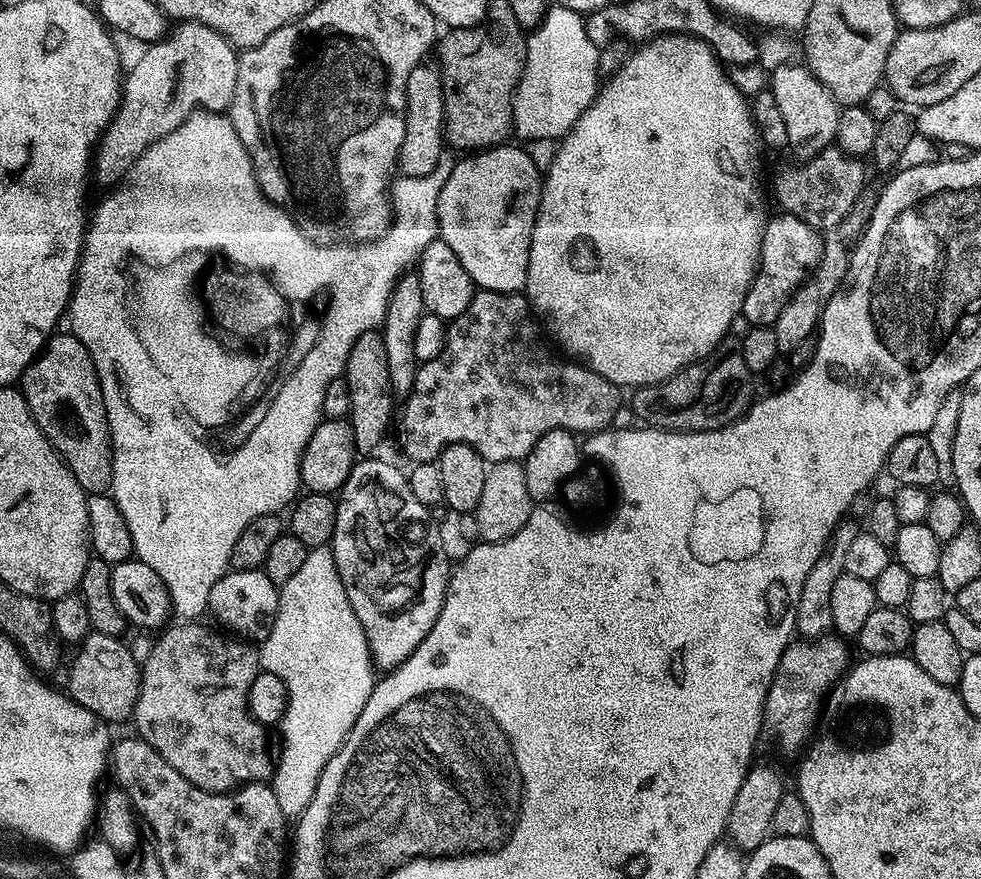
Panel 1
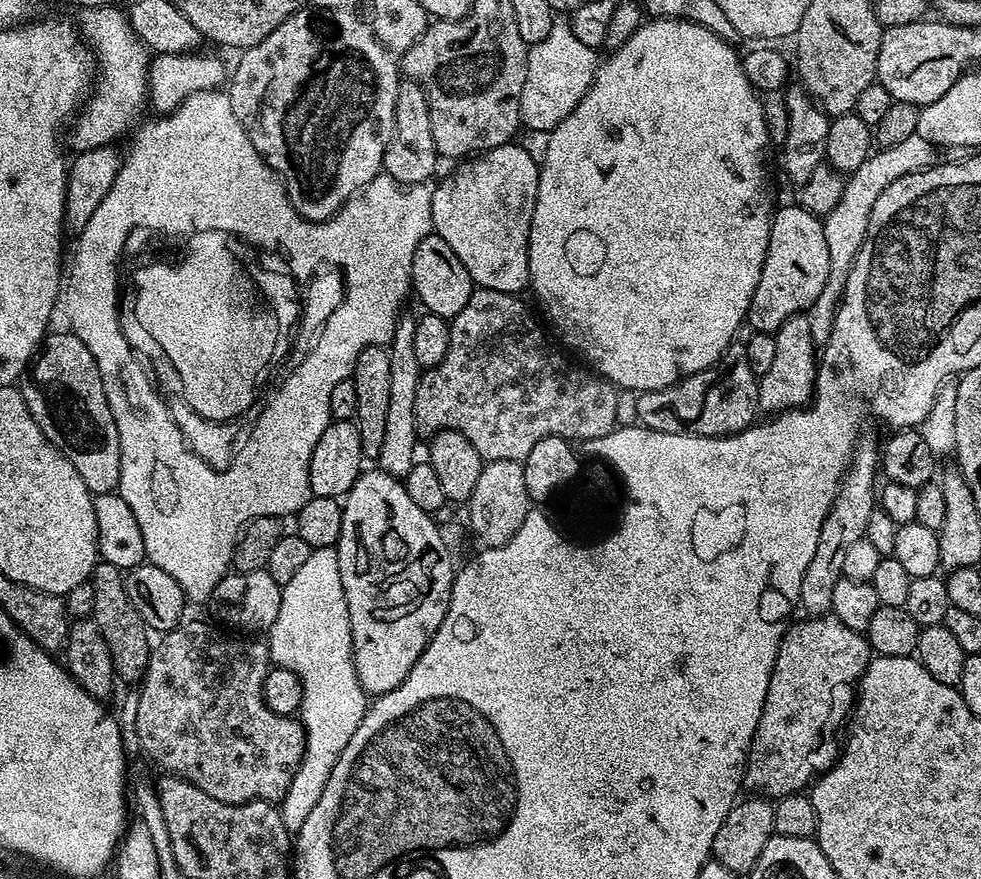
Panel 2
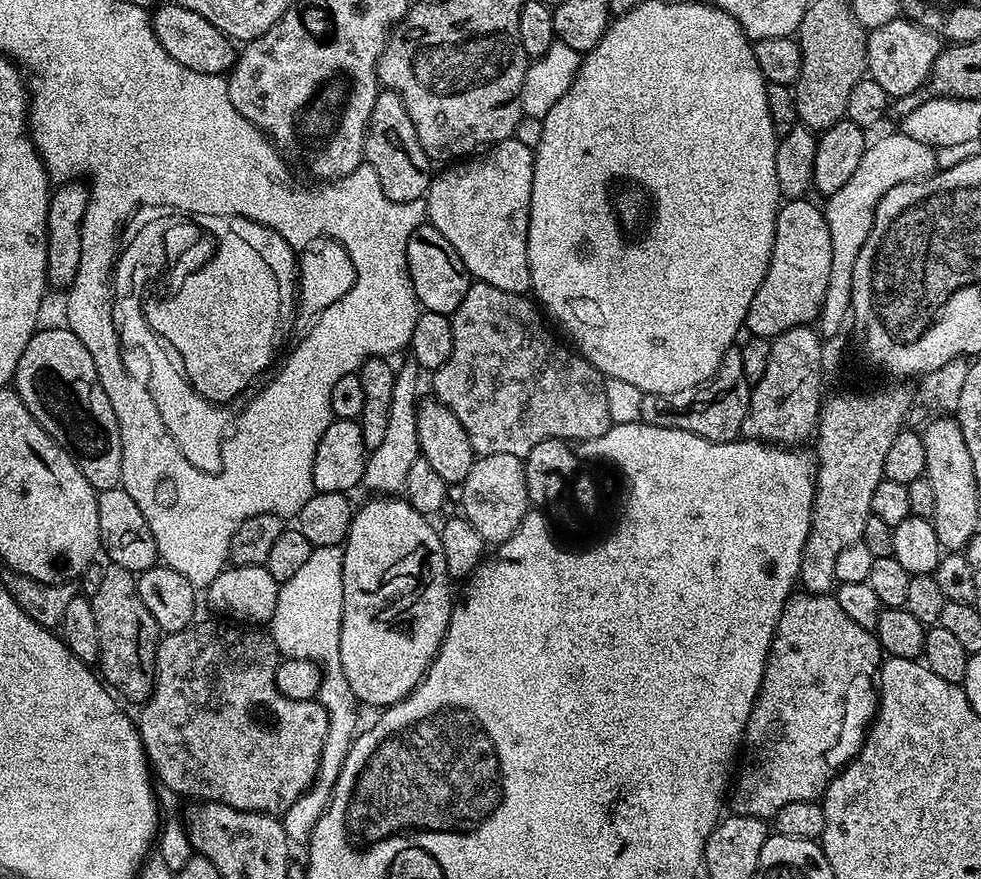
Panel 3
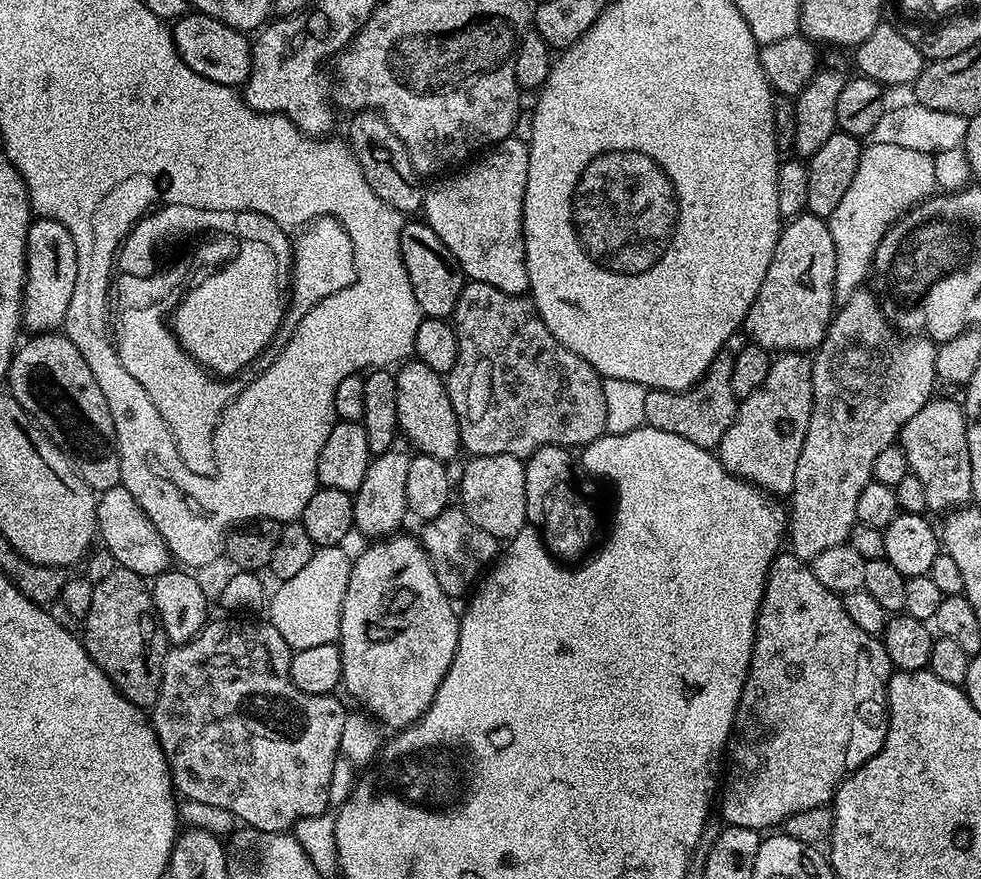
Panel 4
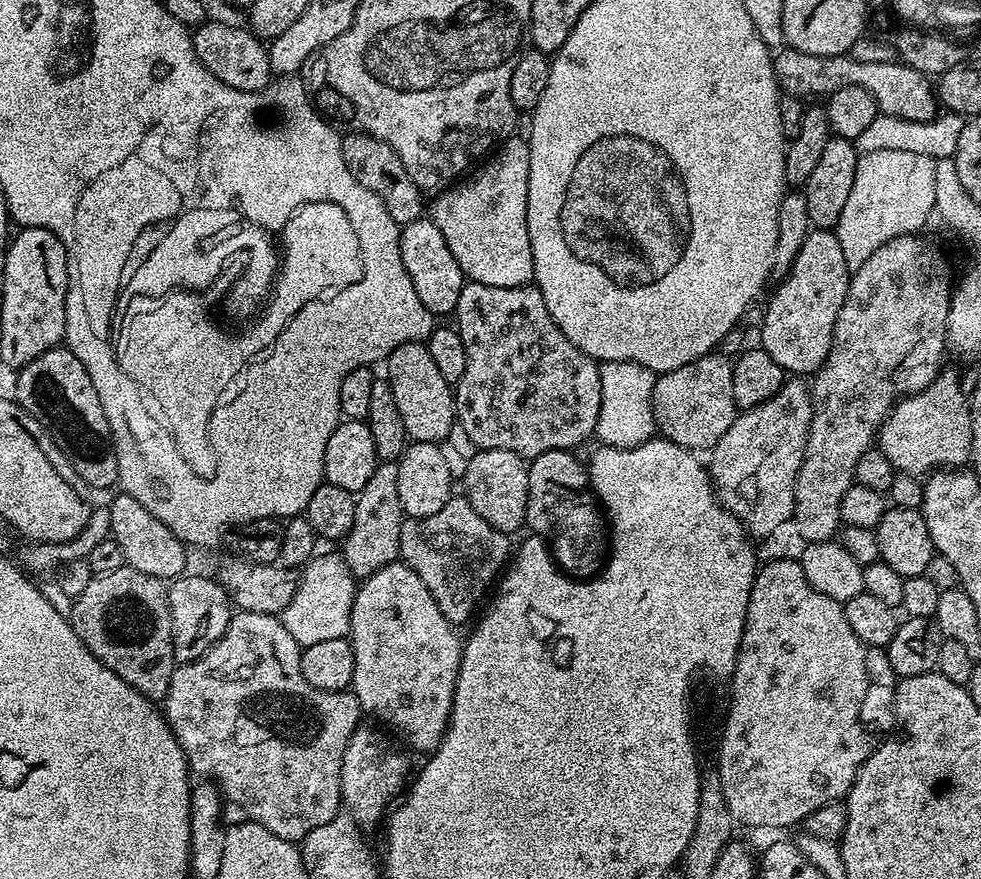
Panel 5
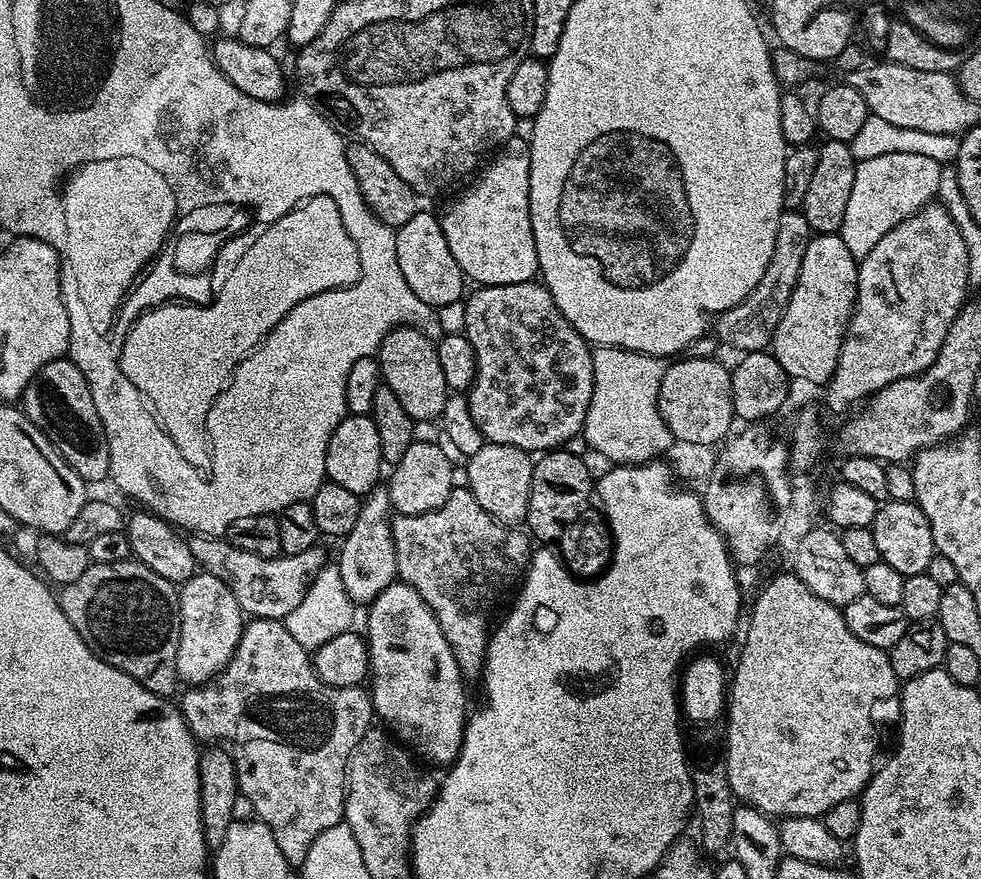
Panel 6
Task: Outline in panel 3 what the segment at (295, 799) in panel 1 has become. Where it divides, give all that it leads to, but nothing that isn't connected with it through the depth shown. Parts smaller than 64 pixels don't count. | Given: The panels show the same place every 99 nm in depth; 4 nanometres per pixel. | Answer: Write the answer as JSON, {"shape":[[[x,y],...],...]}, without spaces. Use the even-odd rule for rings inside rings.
{"shape":[[[336,562],[329,566],[328,572],[316,572],[313,576],[308,576],[309,574],[297,576],[292,586],[296,588],[289,587],[286,592],[286,603],[282,608],[284,625],[281,626],[280,633],[275,633],[274,636],[276,650],[281,657],[290,660],[309,660],[311,664],[319,667],[322,679],[318,702],[328,711],[328,733],[322,746],[316,781],[302,794],[302,798],[298,798],[298,802],[294,802],[282,813],[284,832],[292,842],[296,840],[306,842],[312,836],[318,818],[322,818],[330,802],[332,787],[338,782],[338,774],[342,774],[346,754],[352,749],[352,742],[358,735],[358,727],[356,728],[358,701],[346,682],[340,661],[340,635],[344,609],[343,569],[343,563]]]}

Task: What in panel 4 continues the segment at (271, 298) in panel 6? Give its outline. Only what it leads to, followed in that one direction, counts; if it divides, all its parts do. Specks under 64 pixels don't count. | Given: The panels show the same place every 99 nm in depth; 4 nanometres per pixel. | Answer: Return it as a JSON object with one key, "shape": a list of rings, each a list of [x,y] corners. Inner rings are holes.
{"shape":[[[322,216],[312,221],[295,237],[294,251],[292,254],[292,283],[290,285],[290,303],[284,314],[284,321],[270,345],[273,353],[278,353],[286,346],[291,338],[292,331],[326,298],[338,294],[338,290],[346,290],[356,280],[356,259],[354,258],[354,246],[350,234],[342,225],[330,216]],[[124,297],[122,301],[124,306],[121,311],[121,331],[116,335],[118,358],[122,358],[122,366],[126,366],[127,372],[146,389],[146,394],[150,394],[150,402],[154,402],[154,410],[158,410],[162,422],[166,422],[186,470],[199,476],[214,476],[216,473],[214,434],[228,401],[238,391],[238,384],[235,384],[237,381],[232,378],[217,378],[176,341],[176,333],[172,331],[168,321],[173,297],[161,301],[158,308],[145,308],[133,300],[133,297]]]}

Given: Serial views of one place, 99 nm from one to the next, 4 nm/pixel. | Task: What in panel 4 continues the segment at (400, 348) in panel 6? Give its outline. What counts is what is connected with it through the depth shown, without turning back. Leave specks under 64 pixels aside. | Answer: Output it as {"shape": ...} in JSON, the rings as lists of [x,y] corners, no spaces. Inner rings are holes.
{"shape":[[[415,358],[401,363],[395,377],[398,390],[399,431],[403,435],[405,432],[412,439],[411,447],[419,455],[452,462],[456,455],[461,455],[462,445],[458,418],[450,402],[445,377],[441,373],[430,370],[430,366]]]}

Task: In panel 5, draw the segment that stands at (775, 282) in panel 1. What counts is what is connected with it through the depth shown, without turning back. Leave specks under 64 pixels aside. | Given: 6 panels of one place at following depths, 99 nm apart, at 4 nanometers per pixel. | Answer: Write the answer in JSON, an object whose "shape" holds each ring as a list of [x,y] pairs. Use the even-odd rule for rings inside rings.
{"shape":[[[812,230],[809,231],[806,242],[802,242],[802,250],[798,250],[798,254],[794,258],[792,267],[788,269],[784,280],[776,288],[776,297],[768,304],[768,309],[764,312],[764,321],[760,324],[760,340],[758,340],[759,347],[766,350],[766,354],[770,354],[770,358],[774,358],[774,362],[778,362],[778,366],[782,366],[785,373],[795,374],[800,378],[808,378],[823,366],[826,358],[832,349],[832,335],[834,334],[834,322],[838,318],[838,310],[842,310],[842,302],[848,296],[848,281],[850,279],[850,269],[846,262],[846,254],[842,254],[842,246],[838,246],[838,238],[835,231],[832,230]]]}

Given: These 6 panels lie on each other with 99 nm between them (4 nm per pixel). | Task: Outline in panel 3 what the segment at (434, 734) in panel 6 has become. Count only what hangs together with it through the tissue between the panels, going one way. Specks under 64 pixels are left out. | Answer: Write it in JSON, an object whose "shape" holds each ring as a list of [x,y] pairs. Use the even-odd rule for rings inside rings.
{"shape":[[[372,498],[369,504],[364,504],[355,509],[352,517],[352,525],[348,531],[348,539],[342,545],[344,557],[342,563],[342,590],[344,591],[344,609],[342,610],[342,634],[340,635],[340,661],[346,682],[350,690],[356,695],[357,701],[368,704],[380,704],[379,706],[389,706],[399,703],[405,697],[412,695],[420,681],[428,672],[428,668],[436,659],[440,648],[444,645],[444,636],[448,632],[448,623],[452,617],[454,607],[454,596],[448,589],[450,577],[446,558],[444,557],[444,547],[440,541],[440,533],[434,527],[431,528],[429,521],[418,510],[414,510],[407,499],[404,498]]]}

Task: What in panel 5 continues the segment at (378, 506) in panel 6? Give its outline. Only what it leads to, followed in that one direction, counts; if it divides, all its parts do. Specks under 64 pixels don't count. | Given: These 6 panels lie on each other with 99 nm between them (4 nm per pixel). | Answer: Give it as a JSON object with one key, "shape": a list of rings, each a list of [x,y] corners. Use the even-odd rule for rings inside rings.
{"shape":[[[395,462],[377,463],[374,474],[370,474],[370,482],[362,486],[362,490],[356,496],[354,506],[354,526],[350,534],[345,536],[342,541],[344,547],[343,567],[352,572],[353,577],[367,578],[378,570],[382,570],[387,564],[397,563],[400,554],[400,531],[405,522],[402,502],[398,502],[398,466]]]}

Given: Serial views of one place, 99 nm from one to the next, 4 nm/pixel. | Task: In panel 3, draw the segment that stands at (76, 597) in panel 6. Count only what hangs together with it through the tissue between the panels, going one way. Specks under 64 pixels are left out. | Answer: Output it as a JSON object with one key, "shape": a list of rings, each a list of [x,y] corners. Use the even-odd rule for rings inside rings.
{"shape":[[[105,567],[102,582],[90,599],[94,610],[94,622],[98,626],[98,646],[100,647],[98,668],[103,679],[121,697],[124,695],[128,700],[147,701],[156,684],[156,651],[160,645],[162,633],[154,622],[154,614],[146,610],[138,594],[136,576],[124,568]]]}

